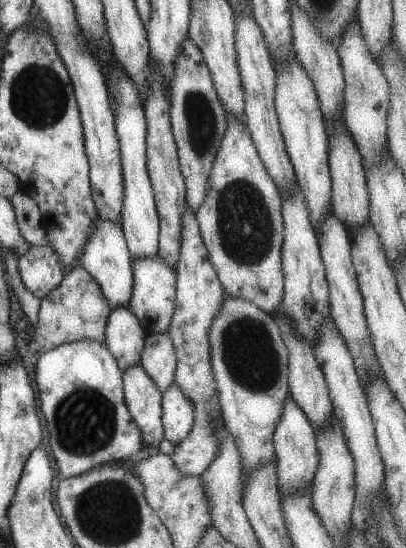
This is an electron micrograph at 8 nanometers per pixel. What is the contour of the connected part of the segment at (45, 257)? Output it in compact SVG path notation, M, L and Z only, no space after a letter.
M50 244L30 245L17 258L17 271L22 286L35 298L46 296L64 278L66 269Z

